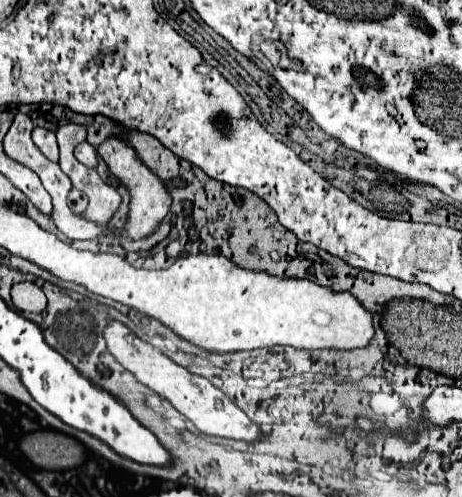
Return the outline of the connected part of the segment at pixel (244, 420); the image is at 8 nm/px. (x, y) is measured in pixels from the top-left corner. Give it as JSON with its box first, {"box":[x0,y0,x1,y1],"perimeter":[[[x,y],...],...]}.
{"box":[104,320,262,442],"perimeter":[[[110,320],[108,326],[104,328],[106,334],[106,344],[110,354],[126,368],[130,370],[142,384],[152,388],[156,394],[162,394],[166,400],[174,404],[178,412],[182,412],[188,420],[194,422],[194,426],[212,436],[222,436],[222,438],[234,438],[234,440],[246,440],[254,442],[260,438],[262,430],[258,424],[254,424],[222,390],[218,390],[210,380],[196,376],[188,372],[184,366],[172,362],[166,354],[162,354],[158,348],[152,344],[144,342],[138,338],[126,324],[118,320]]]}

